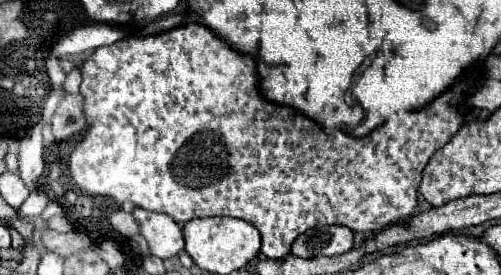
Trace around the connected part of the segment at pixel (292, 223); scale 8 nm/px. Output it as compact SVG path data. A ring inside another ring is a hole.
M189 23L183 27L175 27L171 31L165 31L161 35L149 35L149 37L127 37L125 41L117 41L113 45L97 47L93 55L89 55L81 67L83 73L83 83L81 83L81 95L85 97L85 115L87 115L87 131L83 139L75 145L73 153L69 155L69 171L73 183L89 193L89 195L103 195L115 199L115 203L125 203L131 201L137 207L143 207L147 211L155 213L165 213L171 215L177 223L191 221L195 217L215 217L215 215L227 215L227 217L239 217L249 223L253 223L259 233L261 233L261 252L269 259L281 259L289 253L289 247L293 239L301 233L305 233L311 227L321 227L321 225L343 225L349 227L351 231L381 231L389 227L391 223L397 223L401 219L409 219L411 213L417 207L417 189L421 183L421 173L431 159L431 155L441 149L463 125L463 113L459 103L463 103L469 97L469 91L475 93L477 87L483 83L485 77L485 63L477 61L473 67L465 69L457 83L449 87L449 91L441 93L435 97L429 105L417 111L399 111L391 117L387 117L381 125L377 125L371 133L363 137L355 135L344 135L335 137L327 135L325 129L295 111L293 107L287 105L277 105L269 99L263 97L261 93L261 77L257 73L257 63L251 55L235 51L231 45L227 45L225 39L221 39L215 31L201 23Z

